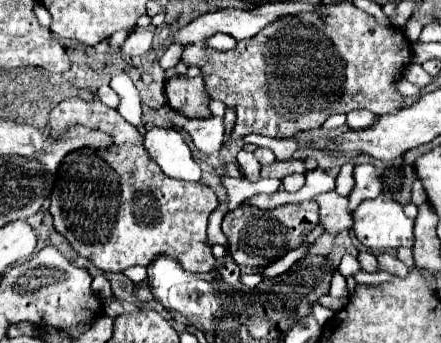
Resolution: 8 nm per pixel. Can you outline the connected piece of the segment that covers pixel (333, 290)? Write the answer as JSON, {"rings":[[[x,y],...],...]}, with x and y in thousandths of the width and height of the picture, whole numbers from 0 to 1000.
{"rings":[[[762,787],[757,793],[757,810],[753,810],[753,834],[748,834],[748,863],[762,863],[762,869],[776,869],[785,863],[785,810]]]}

